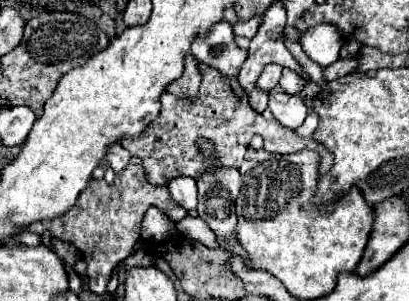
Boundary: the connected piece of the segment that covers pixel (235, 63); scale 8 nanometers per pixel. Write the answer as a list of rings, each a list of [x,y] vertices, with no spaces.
[[[226,21],[216,23],[216,27],[208,31],[208,35],[196,35],[196,39],[192,39],[190,53],[198,61],[218,69],[228,77],[236,77],[248,57],[246,49],[240,49],[234,43],[232,25]]]

